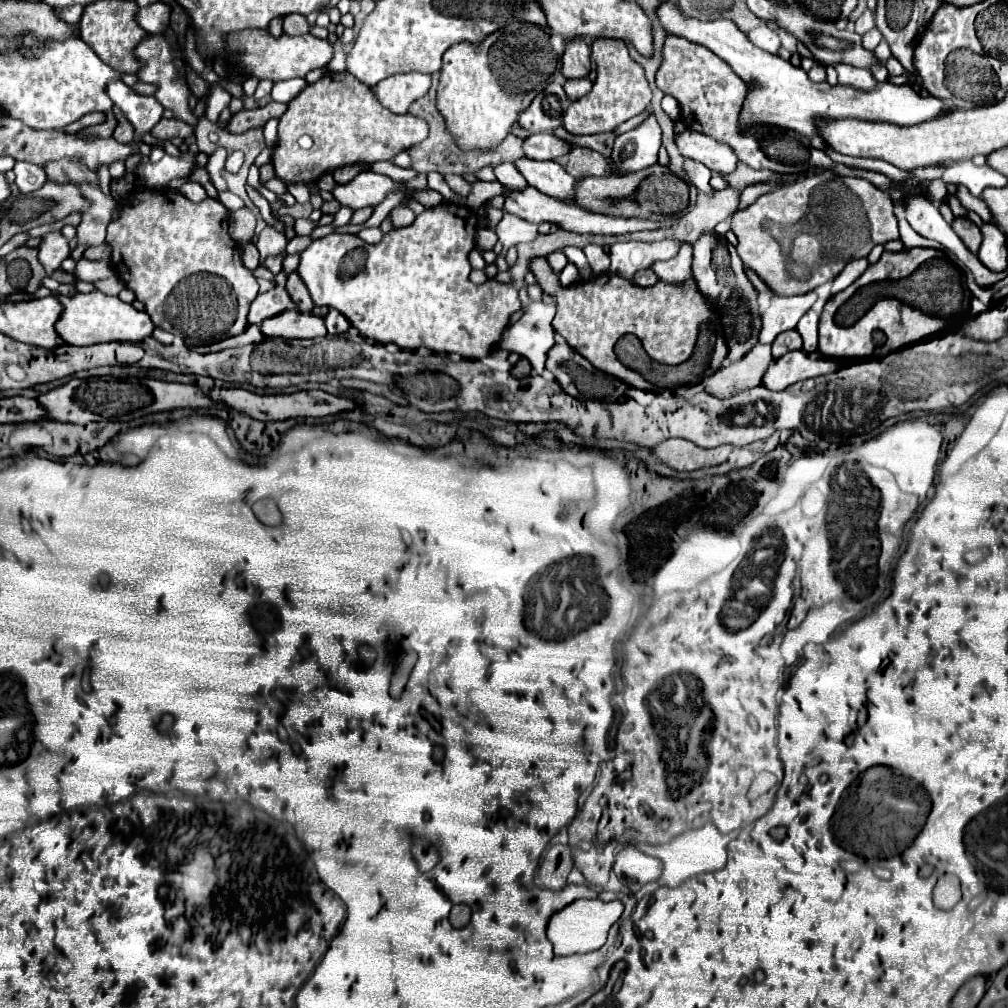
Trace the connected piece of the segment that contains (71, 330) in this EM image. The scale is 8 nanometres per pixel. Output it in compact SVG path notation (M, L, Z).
M101 291L91 293L75 293L71 297L67 295L55 295L61 305L63 313L55 325L59 337L69 345L93 345L93 343L109 343L109 341L131 341L139 343L153 331L153 321L145 311L137 311L129 303L121 303L119 297L105 295Z

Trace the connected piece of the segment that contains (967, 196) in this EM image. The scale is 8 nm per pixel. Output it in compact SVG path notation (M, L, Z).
M957 185L957 193L955 193L955 197L959 199L959 203L961 203L965 209L975 211L983 221L991 221L991 223L993 223L993 217L991 217L991 213L989 213L987 205L985 205L979 197L973 197L963 185Z

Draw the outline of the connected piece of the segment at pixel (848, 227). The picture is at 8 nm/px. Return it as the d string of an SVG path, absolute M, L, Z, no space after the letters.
M817 171L813 175L805 175L787 187L761 195L753 205L737 209L731 219L731 231L739 239L737 253L745 267L753 269L761 281L777 295L787 297L805 295L817 289L831 277L839 275L849 261L867 257L875 245L899 239L891 197L865 179L843 177L835 175L833 171Z

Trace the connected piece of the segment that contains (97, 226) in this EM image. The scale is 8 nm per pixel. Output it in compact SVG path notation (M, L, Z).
M85 183L81 185L81 193L85 199L89 199L89 209L81 213L81 223L77 225L77 243L85 247L103 245L105 227L111 221L111 213L117 207L117 201Z

